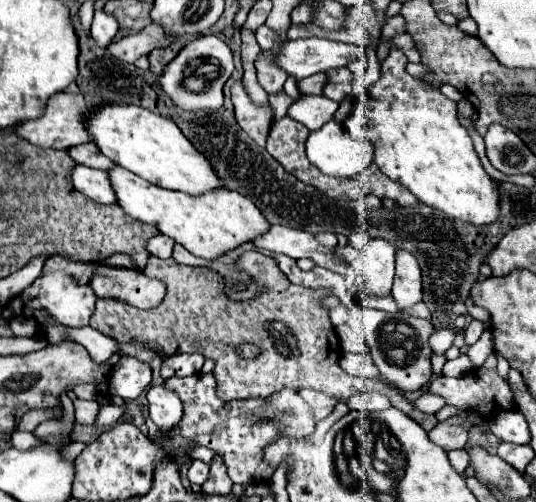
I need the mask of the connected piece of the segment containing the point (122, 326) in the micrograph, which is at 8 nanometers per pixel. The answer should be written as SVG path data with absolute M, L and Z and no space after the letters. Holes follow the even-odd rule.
M255 250L245 252L235 262L235 266L259 282L261 292L255 298L241 300L241 302L231 300L225 294L223 276L211 268L185 266L185 264L175 262L173 258L163 260L157 256L149 256L149 262L143 268L143 274L149 278L157 278L165 284L167 294L165 294L163 302L151 310L141 310L127 302L115 300L115 298L99 298L89 324L121 344L133 344L137 348L147 348L147 344L155 344L163 356L173 356L173 354L181 354L181 352L197 352L205 360L213 360L215 362L213 376L217 380L217 396L221 396L221 400L269 398L271 394L281 392L285 388L295 390L295 392L299 392L303 388L313 388L327 396L333 396L339 402L347 402L353 394L369 390L369 380L351 376L339 366L341 348L339 348L337 334L329 322L329 314L321 312L321 308L317 308L317 304L313 304L313 300L317 300L317 296L321 296L321 292L331 292L331 290L311 290L305 286L291 284L283 276L283 272L277 268L277 262L273 258L263 256L261 252L255 252ZM241 344L257 346L259 354L255 358L243 358L237 352L237 348Z

